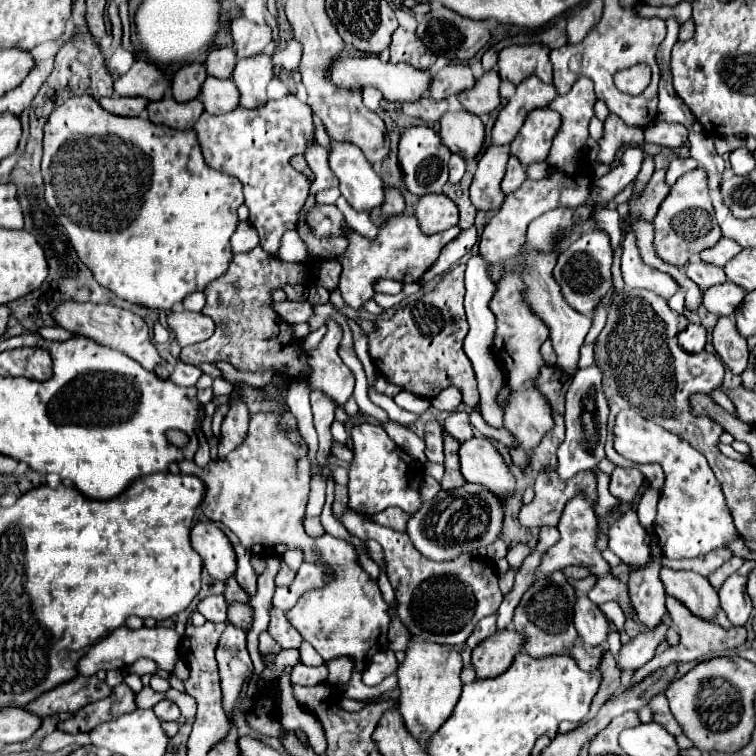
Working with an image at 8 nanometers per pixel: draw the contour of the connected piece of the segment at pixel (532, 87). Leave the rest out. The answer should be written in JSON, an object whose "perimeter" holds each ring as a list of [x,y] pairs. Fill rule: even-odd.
{"perimeter":[[[536,75],[524,79],[516,87],[516,93],[510,97],[510,101],[500,109],[500,115],[492,129],[492,145],[510,145],[520,131],[526,115],[532,109],[546,107],[556,95],[558,93],[552,83],[544,83]]]}

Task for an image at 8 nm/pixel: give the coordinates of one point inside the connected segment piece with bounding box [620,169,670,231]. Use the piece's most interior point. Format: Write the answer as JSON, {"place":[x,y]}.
{"place":[643,207]}

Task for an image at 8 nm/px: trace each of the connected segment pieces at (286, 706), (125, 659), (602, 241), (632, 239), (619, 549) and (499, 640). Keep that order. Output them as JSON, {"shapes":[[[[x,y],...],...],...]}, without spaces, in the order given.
{"shapes":[[[[282,675],[282,679],[278,681],[278,705],[280,705],[280,721],[284,725],[284,729],[302,729],[308,735],[310,747],[314,749],[316,755],[324,755],[326,753],[326,739],[324,739],[324,731],[320,721],[308,713],[306,709],[302,709],[296,699],[292,697],[292,683],[290,683],[290,675]]],[[[120,627],[116,631],[112,631],[104,641],[98,641],[76,665],[78,675],[94,675],[98,671],[114,671],[114,669],[122,669],[126,665],[132,665],[136,659],[146,657],[152,659],[158,669],[164,669],[168,673],[174,671],[174,665],[178,661],[178,643],[180,643],[180,635],[174,629],[168,627],[140,627],[140,629],[128,629],[128,627]]],[[[592,231],[592,233],[582,233],[564,253],[560,253],[558,263],[554,267],[554,277],[560,283],[568,305],[572,305],[582,315],[590,317],[598,301],[612,287],[610,267],[612,267],[610,237],[604,231]]],[[[632,231],[626,233],[622,249],[624,251],[620,257],[620,271],[628,287],[648,289],[648,291],[658,293],[664,299],[670,299],[680,289],[678,283],[668,273],[662,273],[642,261],[640,251],[636,247],[636,233]]],[[[634,509],[622,513],[608,529],[610,549],[630,565],[644,565],[650,557],[650,533],[640,525]]],[[[504,629],[504,631],[496,631],[494,635],[490,635],[486,641],[482,641],[474,651],[472,651],[472,667],[476,669],[476,677],[496,677],[500,673],[504,673],[510,663],[514,661],[514,657],[522,651],[526,643],[526,637],[522,633],[518,633],[516,629]]]]}

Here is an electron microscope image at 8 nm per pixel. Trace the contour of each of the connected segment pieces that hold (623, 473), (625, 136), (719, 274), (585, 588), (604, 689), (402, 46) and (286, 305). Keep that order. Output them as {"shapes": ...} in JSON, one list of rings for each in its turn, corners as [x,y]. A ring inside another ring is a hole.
{"shapes":[[[[615,467],[610,477],[610,493],[622,503],[630,505],[638,495],[638,487],[642,483],[644,483],[644,477],[640,477],[638,469]]],[[[610,115],[604,121],[604,137],[598,142],[599,151],[596,160],[599,163],[611,164],[618,149],[626,143],[642,145],[644,143],[644,133],[640,133],[640,129],[636,129],[636,127],[628,127],[616,115]]],[[[702,261],[688,263],[686,275],[700,287],[700,291],[706,291],[706,289],[710,289],[710,287],[720,285],[720,283],[726,281],[724,269],[720,269],[716,265],[704,265]]],[[[593,575],[578,581],[571,581],[570,584],[575,588],[579,594],[587,594],[595,585],[596,577]]],[[[604,651],[602,655],[602,661],[600,661],[600,673],[602,673],[602,683],[600,683],[600,689],[598,693],[594,695],[592,703],[590,705],[590,711],[585,721],[588,721],[598,713],[600,705],[604,699],[608,699],[608,695],[612,697],[612,693],[616,693],[616,689],[620,689],[620,669],[616,665],[616,659],[610,651]]],[[[398,27],[392,33],[390,51],[392,51],[390,55],[392,63],[408,63],[416,69],[430,69],[436,61],[436,55],[424,43],[420,43],[416,33],[404,31],[402,27]]],[[[272,301],[272,309],[278,313],[278,317],[286,323],[304,323],[312,317],[312,305],[308,301]]]]}

